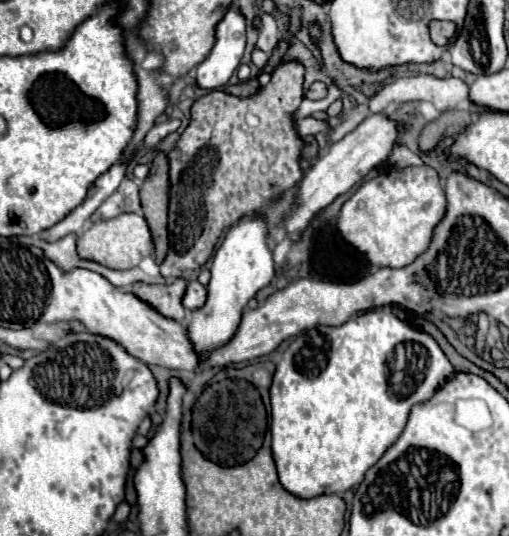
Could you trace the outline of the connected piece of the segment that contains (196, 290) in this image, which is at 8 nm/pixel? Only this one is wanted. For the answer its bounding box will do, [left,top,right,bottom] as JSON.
[182,281,206,311]

